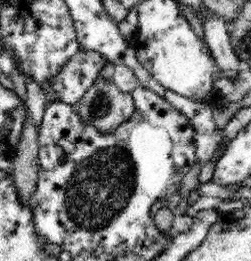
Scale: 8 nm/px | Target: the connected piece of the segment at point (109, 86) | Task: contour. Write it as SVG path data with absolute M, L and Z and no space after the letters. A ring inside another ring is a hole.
M103 75L74 107L81 119L105 134L114 132L135 111L132 95L121 92L112 80L106 81Z

